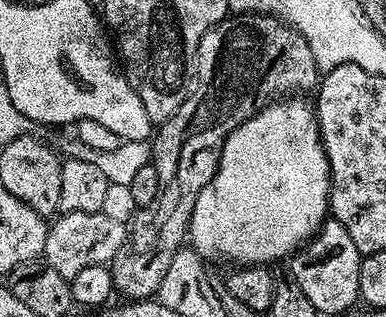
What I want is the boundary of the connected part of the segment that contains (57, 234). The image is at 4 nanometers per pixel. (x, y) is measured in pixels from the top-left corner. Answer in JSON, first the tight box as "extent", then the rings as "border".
{"extent":[44,211,128,281],"border":[[[101,211],[67,212],[59,215],[53,223],[49,225],[46,233],[44,260],[52,266],[52,270],[64,274],[64,278],[69,281],[88,266],[109,265],[116,250],[120,250],[120,246],[125,242],[128,231],[126,224],[108,218],[108,214]]]}

